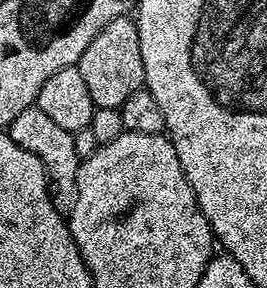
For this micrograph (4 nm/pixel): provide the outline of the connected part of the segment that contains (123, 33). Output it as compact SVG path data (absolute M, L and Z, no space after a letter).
M122 16L113 18L109 26L105 26L85 46L85 54L81 54L78 65L81 78L85 78L85 87L89 89L89 98L93 98L96 108L118 108L137 89L144 87L145 66L141 62L141 38L139 25L134 19Z

